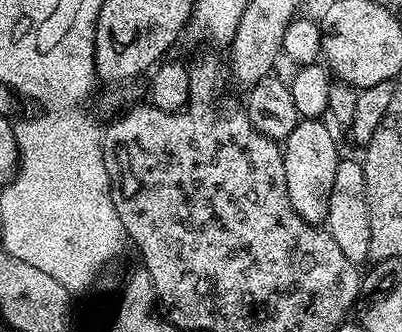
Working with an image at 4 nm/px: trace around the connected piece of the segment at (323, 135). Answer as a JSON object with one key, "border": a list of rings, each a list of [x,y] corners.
{"border":[[[321,119],[298,120],[297,126],[283,141],[283,171],[287,171],[287,195],[295,211],[299,211],[301,218],[310,221],[312,225],[320,226],[327,219],[327,203],[331,203],[331,186],[335,184],[335,167],[339,160],[337,141],[338,138],[329,130],[328,124]]]}

